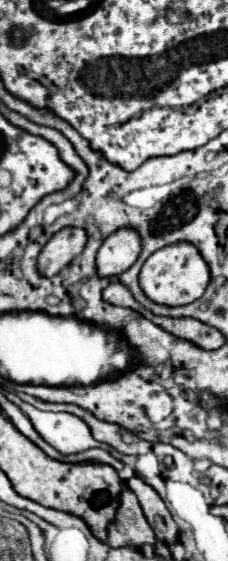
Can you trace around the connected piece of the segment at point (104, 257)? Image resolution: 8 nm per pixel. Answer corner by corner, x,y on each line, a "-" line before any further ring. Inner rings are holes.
120,227
116,233
108,235
98,249
96,257
96,267
102,277
116,277
124,273
140,255
142,245
140,245
140,235
136,229

